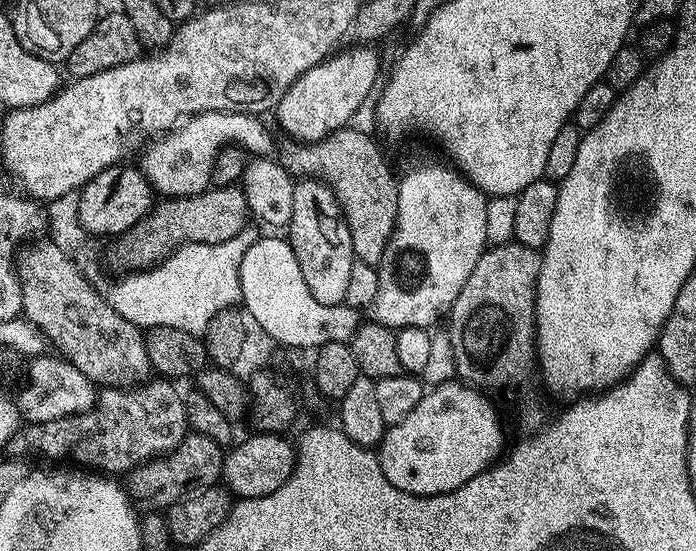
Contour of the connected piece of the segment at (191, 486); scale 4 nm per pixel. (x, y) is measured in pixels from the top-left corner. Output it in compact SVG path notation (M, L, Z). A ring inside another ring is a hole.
M192 432L185 435L180 445L163 458L141 464L132 469L127 477L126 486L133 501L140 500L152 510L167 509L169 504L178 502L183 496L201 488L211 488L223 477L225 449L214 438L206 438L202 434Z

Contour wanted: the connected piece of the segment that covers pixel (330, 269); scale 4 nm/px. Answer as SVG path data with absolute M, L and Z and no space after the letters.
M300 178L295 181L294 214L286 229L286 239L293 248L307 289L314 298L328 307L343 305L354 257L348 223L344 221L344 211L331 183L320 178Z

